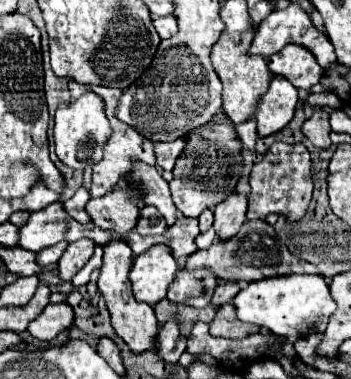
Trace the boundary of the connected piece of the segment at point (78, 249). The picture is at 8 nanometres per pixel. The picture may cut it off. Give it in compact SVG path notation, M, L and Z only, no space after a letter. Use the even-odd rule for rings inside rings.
M88 238L70 242L62 258L58 260L58 278L62 282L70 282L86 266L92 252L94 252L94 242L90 242Z

